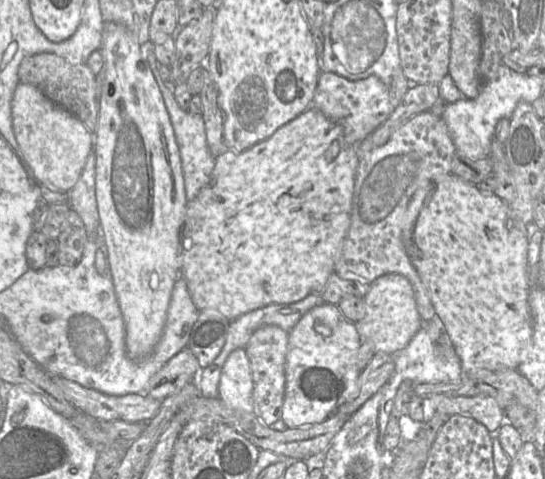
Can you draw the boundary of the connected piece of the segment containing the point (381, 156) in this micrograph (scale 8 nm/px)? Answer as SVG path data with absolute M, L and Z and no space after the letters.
M431 111L421 112L401 125L382 146L375 146L371 135L357 145L358 166L355 174L354 192L351 202L350 225L339 251L334 272L343 279L363 280L371 284L385 274L401 274L412 284L417 309L423 323L432 320L436 313L428 289L412 264L403 243L403 217L410 200L424 180L439 174L448 174L456 149L445 121Z

